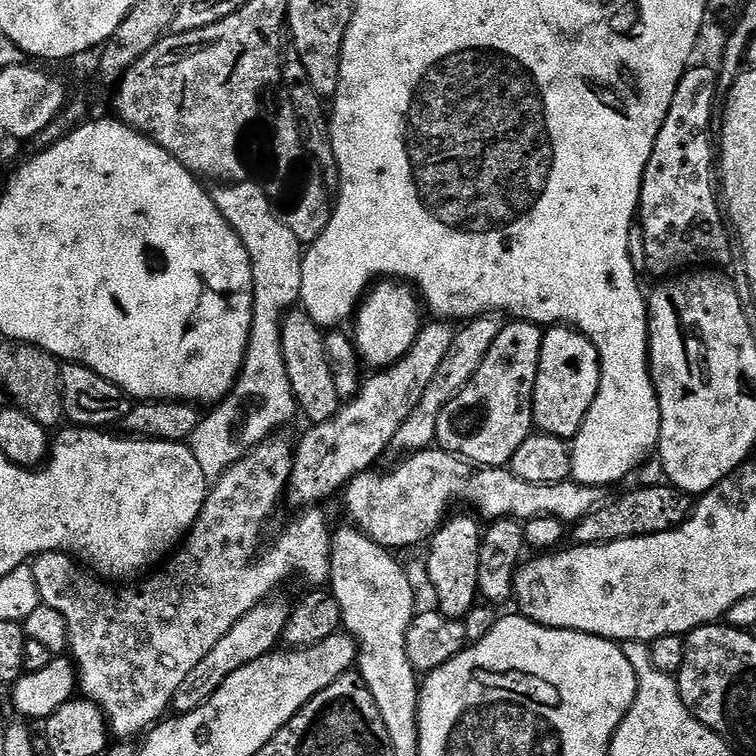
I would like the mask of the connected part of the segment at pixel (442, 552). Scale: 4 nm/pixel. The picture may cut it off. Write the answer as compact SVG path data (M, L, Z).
M475 515L456 516L445 519L440 529L427 541L428 548L428 584L436 595L435 607L444 616L452 620L463 620L471 608L477 607L478 593L478 558L482 524Z

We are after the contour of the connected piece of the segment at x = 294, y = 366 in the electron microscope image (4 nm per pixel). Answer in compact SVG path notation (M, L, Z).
M293 310L284 317L280 325L280 337L282 338L282 358L297 409L302 416L304 412L305 418L312 424L326 422L342 407L342 401L336 394L334 374L324 345L325 333L308 317L307 312Z

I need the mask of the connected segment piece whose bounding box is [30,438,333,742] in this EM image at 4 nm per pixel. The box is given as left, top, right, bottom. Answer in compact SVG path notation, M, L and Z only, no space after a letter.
M269 438L253 452L247 452L209 487L194 526L183 537L171 559L152 574L157 576L149 575L140 582L145 584L109 586L85 571L67 552L41 552L31 561L41 605L62 614L66 622L68 647L78 673L79 691L83 699L100 709L117 741L128 742L139 732L147 733L165 715L163 712L172 708L172 699L180 691L182 682L186 682L190 670L194 670L194 666L198 666L198 662L202 662L202 658L206 658L206 654L230 634L232 627L245 614L254 610L254 606L265 603L271 597L268 595L291 572L304 572L308 584L324 586L329 583L333 529L328 528L327 518L316 512L320 510L301 511L297 515L300 517L260 557L256 557L260 531L271 518L276 503L285 499L292 473L293 445L276 439Z

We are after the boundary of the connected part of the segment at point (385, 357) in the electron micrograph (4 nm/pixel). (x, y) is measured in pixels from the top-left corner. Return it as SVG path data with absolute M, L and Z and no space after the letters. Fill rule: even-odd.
M400 282L377 283L361 299L354 313L353 328L350 328L350 339L359 363L372 368L370 370L383 370L399 362L421 330L420 308L422 312L421 301L411 287Z

